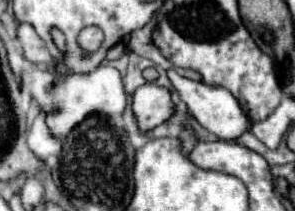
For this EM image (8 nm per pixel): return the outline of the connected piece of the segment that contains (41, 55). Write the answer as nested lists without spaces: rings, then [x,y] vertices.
[[[19,23],[17,39],[19,39],[21,47],[23,47],[25,57],[31,63],[49,63],[51,61],[51,55],[47,53],[47,47],[43,45],[43,39],[35,33],[35,29],[31,29],[31,25]]]

